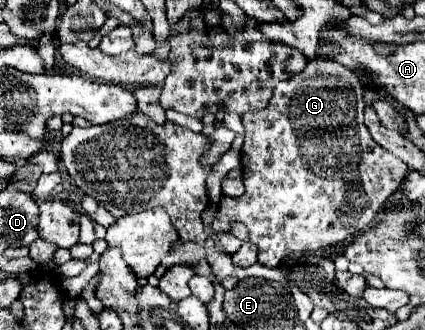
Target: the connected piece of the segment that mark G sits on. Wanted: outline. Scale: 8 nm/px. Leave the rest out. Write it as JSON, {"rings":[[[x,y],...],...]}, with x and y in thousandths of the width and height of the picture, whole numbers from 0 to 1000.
{"rings":[[[772,170],[729,182],[706,224],[692,224],[687,236],[659,248],[645,267],[645,285],[640,285],[640,297],[635,297],[635,309],[631,309],[631,321],[621,333],[584,333],[574,345],[574,394],[579,394],[579,418],[574,418],[574,442],[569,442],[569,521],[574,521],[579,582],[565,600],[527,594],[518,606],[518,618],[513,618],[518,630],[513,630],[508,667],[499,679],[499,697],[504,703],[536,697],[536,679],[546,667],[560,667],[560,673],[579,679],[588,733],[598,733],[607,745],[607,794],[621,800],[621,806],[635,806],[635,812],[649,812],[654,794],[664,794],[664,788],[673,788],[673,782],[682,782],[692,770],[734,770],[744,758],[758,758],[758,752],[772,752],[772,745],[791,745],[791,739],[805,739],[805,733],[824,727],[833,715],[833,703],[856,697],[880,667],[880,655],[889,648],[889,636],[899,630],[908,600],[932,576],[932,564],[941,558],[941,545],[960,521],[960,503],[946,485],[936,485],[927,467],[918,467],[913,455],[904,455],[899,442],[889,442],[875,424],[875,412],[871,412],[871,400],[866,400],[866,388],[856,376],[852,255],[842,248],[842,236],[833,236],[833,224],[824,224],[819,206],[809,206],[805,194],[795,194],[791,182],[781,182]]]}

